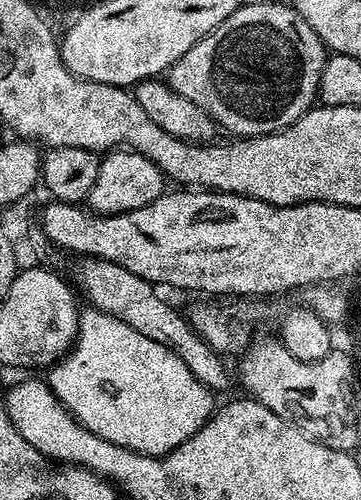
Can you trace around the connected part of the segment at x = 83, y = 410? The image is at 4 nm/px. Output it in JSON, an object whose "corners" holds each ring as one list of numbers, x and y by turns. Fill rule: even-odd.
{"corners":[[93,307,81,310,78,336,74,338,70,352,49,373,50,390,83,427,100,435,100,439,108,439,137,453,147,453,150,457,171,453,180,443,196,435,196,431,200,431,200,427,204,427,204,423,216,412,215,394,196,379,180,355,164,347,164,343,156,343,156,339,140,335,140,331,128,327,128,323]]}

